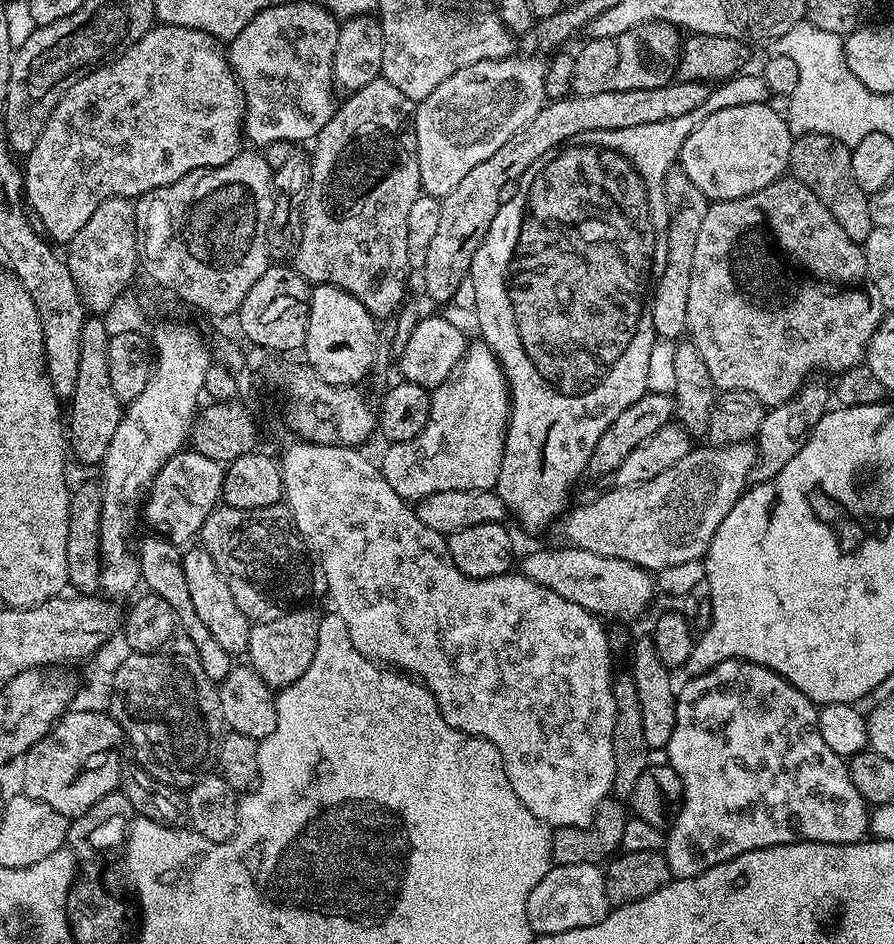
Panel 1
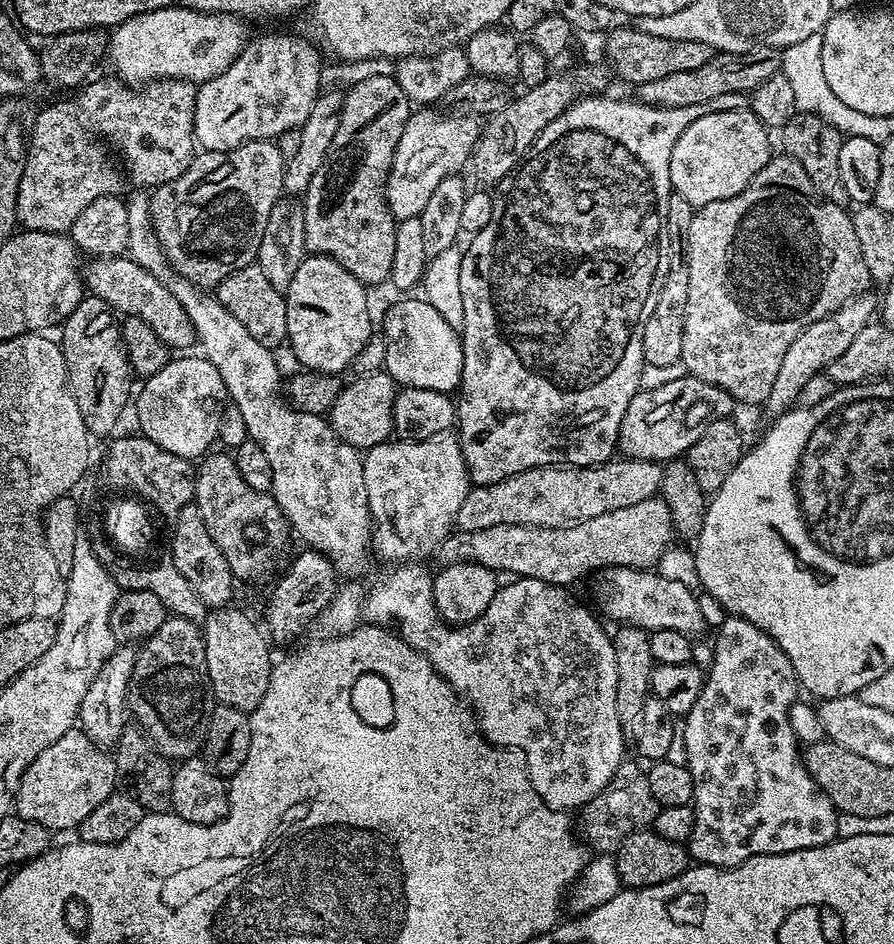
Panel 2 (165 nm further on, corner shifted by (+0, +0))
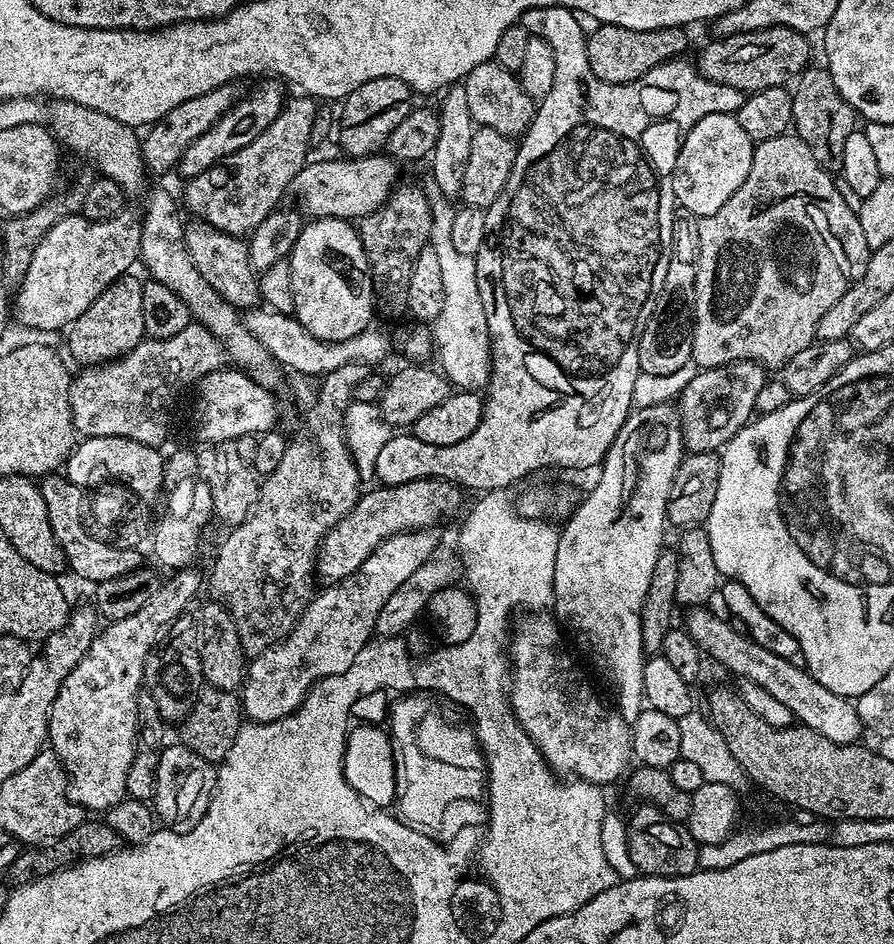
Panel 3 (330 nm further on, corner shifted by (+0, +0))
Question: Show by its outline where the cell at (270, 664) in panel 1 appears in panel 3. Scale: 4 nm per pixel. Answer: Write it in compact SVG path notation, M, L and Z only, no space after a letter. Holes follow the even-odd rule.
M435 478L375 487L369 492L367 489L350 514L342 517L322 538L320 552L316 555L316 570L328 582L342 580L358 570L360 564L389 536L397 536L400 532L432 530L428 528L450 519L459 510L465 496L460 485Z

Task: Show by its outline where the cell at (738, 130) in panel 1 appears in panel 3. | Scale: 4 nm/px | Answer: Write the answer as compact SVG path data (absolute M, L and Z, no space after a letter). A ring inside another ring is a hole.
M731 112L706 114L706 118L691 125L683 133L680 153L676 155L676 168L672 172L677 205L698 218L722 210L730 194L734 194L750 174L753 147L750 134Z

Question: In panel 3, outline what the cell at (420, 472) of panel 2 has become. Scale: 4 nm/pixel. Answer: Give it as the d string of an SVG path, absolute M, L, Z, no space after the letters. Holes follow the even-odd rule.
M400 532L397 536L389 536L387 540L377 546L358 570L354 570L349 576L335 581L324 593L313 595L300 620L292 628L292 633L284 637L278 644L262 653L260 656L251 657L246 668L246 675L242 685L242 712L249 721L257 724L269 724L280 720L283 716L295 712L312 686L327 676L340 676L346 670L350 670L350 662L358 658L358 650L367 646L373 639L378 614L382 606L386 606L390 594L418 570L433 555L431 535L419 532Z

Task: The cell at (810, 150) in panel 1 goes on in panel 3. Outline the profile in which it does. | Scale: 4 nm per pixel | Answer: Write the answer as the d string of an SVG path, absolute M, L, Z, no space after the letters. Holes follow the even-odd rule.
M827 67L805 68L799 73L795 84L796 88L792 92L792 128L795 135L800 136L802 142L810 146L810 150L814 150L814 158L818 158L824 169L833 174L839 173L842 166L842 146L846 146L846 138L850 138L857 127L858 113L848 105L846 98L842 98Z

